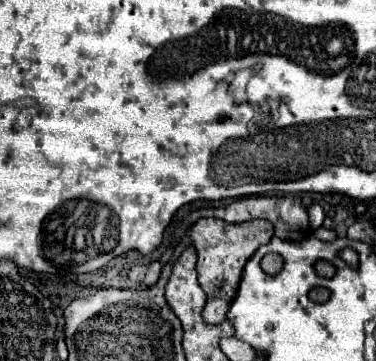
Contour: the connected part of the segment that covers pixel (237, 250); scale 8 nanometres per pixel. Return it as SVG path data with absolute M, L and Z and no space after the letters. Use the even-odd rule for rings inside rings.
M198 219L186 231L186 237L198 251L198 267L196 269L198 269L200 287L208 295L208 301L204 307L206 323L212 325L216 321L226 319L226 313L236 295L246 261L254 255L254 251L260 245L266 245L272 239L272 235L274 235L274 227L270 227L270 223L266 223L264 219L254 219L250 223L240 223L240 225L226 223L222 219ZM200 241L204 241L204 243L200 243ZM200 247L204 247L204 249L200 249Z

